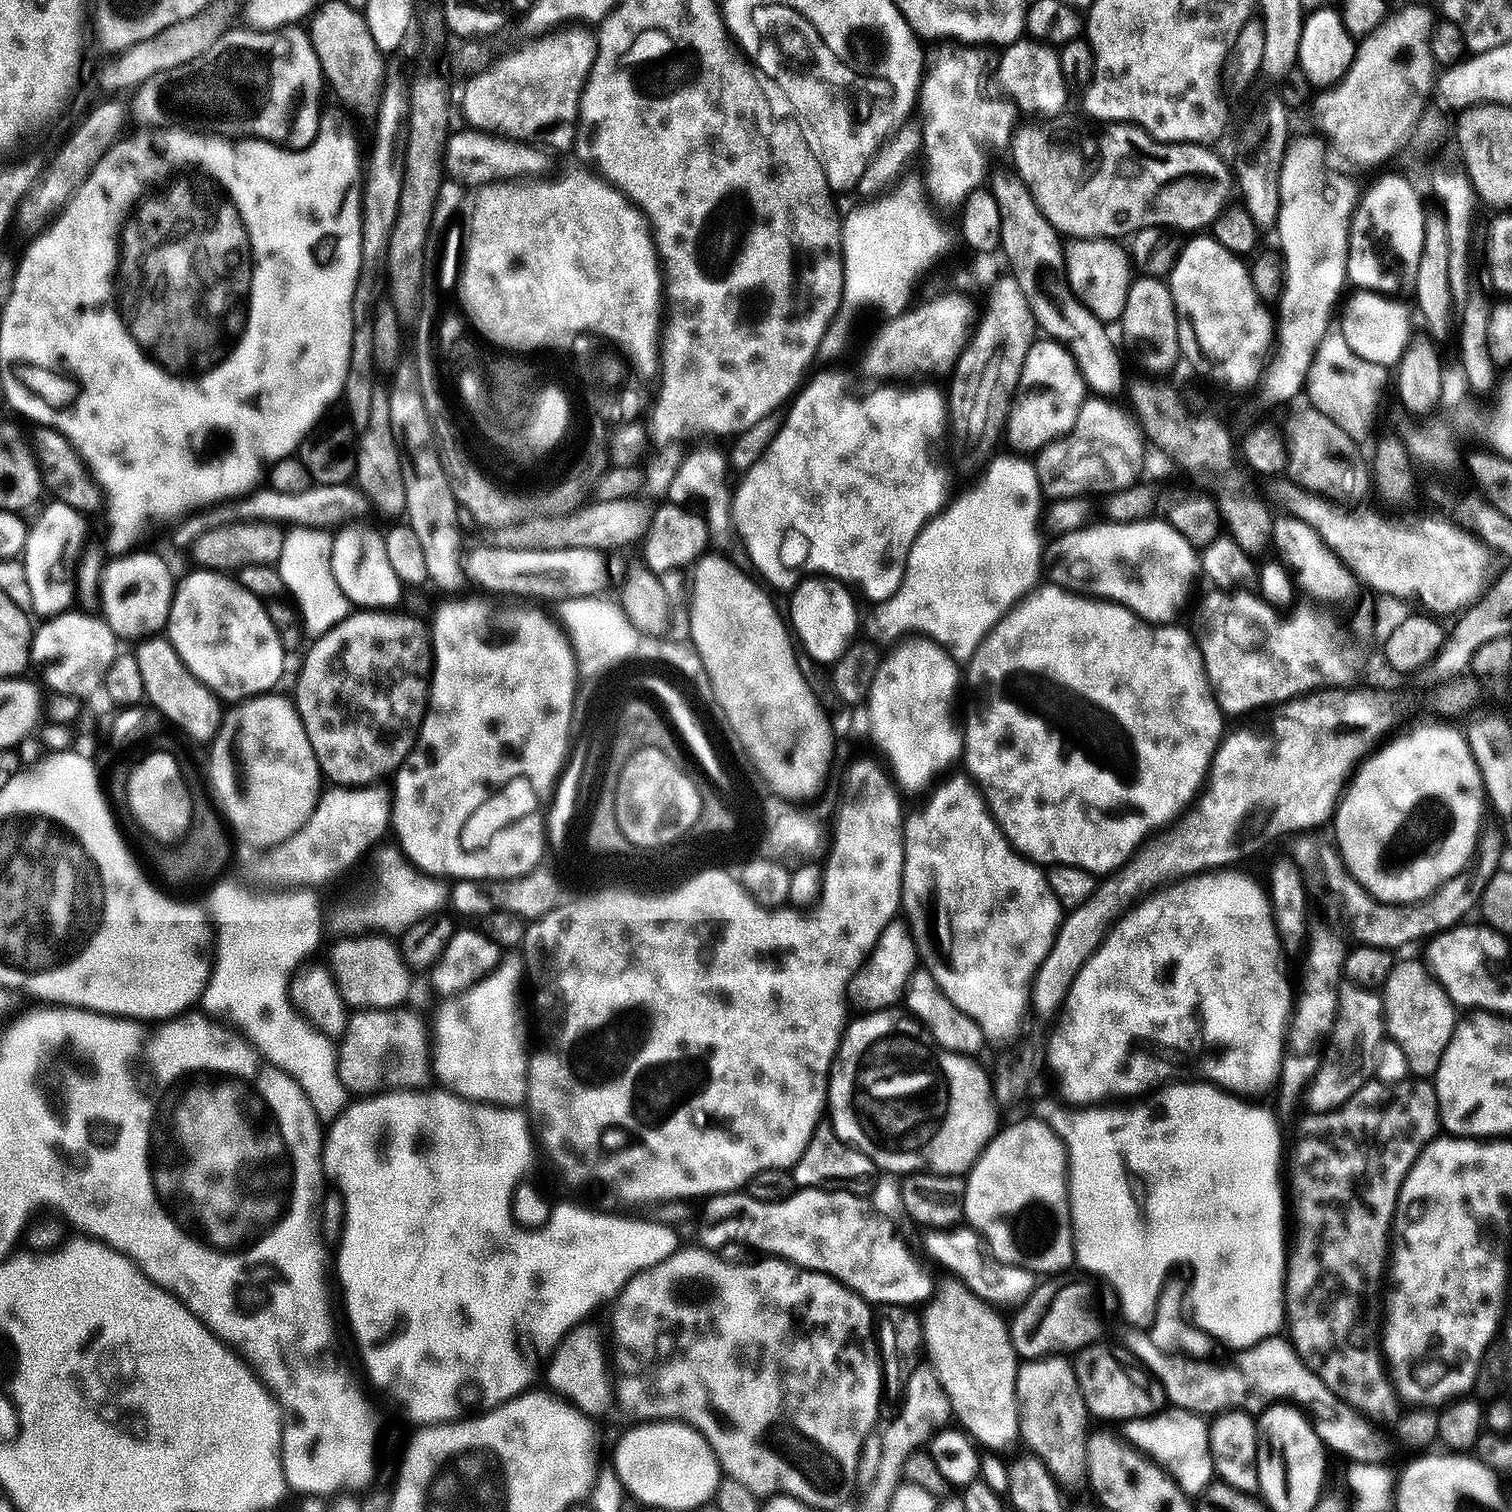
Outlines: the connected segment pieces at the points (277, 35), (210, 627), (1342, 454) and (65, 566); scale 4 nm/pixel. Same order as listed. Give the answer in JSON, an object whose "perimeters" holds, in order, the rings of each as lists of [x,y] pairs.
{"perimeters":[[[[287,26],[277,31],[241,29],[225,31],[206,54],[166,73],[166,80],[180,84],[176,88],[177,110],[184,116],[196,115],[212,127],[209,129],[229,138],[267,140],[269,144],[293,150],[310,146],[320,135],[320,99],[324,88],[326,92],[324,71],[320,69],[318,54],[312,49],[312,39],[300,26]]],[[[195,571],[181,580],[179,577],[175,585],[166,638],[174,646],[184,665],[221,701],[239,702],[250,696],[271,693],[275,689],[272,687],[284,676],[286,653],[274,630],[274,622],[270,622],[265,601],[246,590],[235,579],[227,580],[229,577],[225,573]]],[[[1303,406],[1297,412],[1292,412],[1284,420],[1282,441],[1287,453],[1286,476],[1291,483],[1306,491],[1316,492],[1335,502],[1352,502],[1355,496],[1360,496],[1370,488],[1370,468],[1356,457],[1356,452],[1348,437],[1344,435],[1334,421],[1311,406]]],[[[53,499],[51,503],[44,509],[41,507],[40,517],[31,521],[22,557],[30,585],[32,612],[40,618],[69,611],[75,605],[72,603],[77,603],[76,571],[89,543],[85,513],[74,510],[74,506],[66,506],[61,500]]]]}

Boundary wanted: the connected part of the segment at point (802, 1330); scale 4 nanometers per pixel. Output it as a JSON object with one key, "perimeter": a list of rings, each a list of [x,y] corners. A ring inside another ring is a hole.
{"perimeter":[[[684,1246],[681,1247],[670,1258],[658,1262],[658,1266],[650,1266],[642,1270],[621,1290],[616,1297],[612,1308],[612,1332],[616,1335],[616,1344],[620,1347],[620,1368],[624,1374],[619,1375],[615,1383],[618,1404],[625,1408],[635,1419],[640,1422],[679,1422],[688,1425],[696,1432],[702,1434],[702,1438],[710,1446],[712,1453],[716,1455],[716,1461],[720,1463],[720,1471],[724,1476],[734,1478],[734,1482],[742,1482],[746,1490],[750,1490],[757,1498],[771,1498],[774,1496],[793,1496],[796,1500],[801,1500],[803,1504],[808,1504],[814,1510],[820,1508],[836,1508],[848,1495],[856,1484],[856,1471],[860,1461],[860,1451],[866,1442],[866,1438],[877,1427],[876,1419],[880,1416],[880,1400],[882,1401],[882,1365],[880,1363],[880,1354],[878,1351],[878,1340],[874,1335],[874,1312],[870,1307],[869,1301],[863,1300],[858,1293],[852,1291],[840,1280],[835,1280],[832,1276],[827,1276],[824,1272],[815,1272],[809,1268],[800,1268],[792,1263],[791,1260],[782,1260],[779,1258],[756,1258],[753,1264],[731,1264],[728,1260],[723,1260],[723,1255],[709,1250],[703,1246]]]}

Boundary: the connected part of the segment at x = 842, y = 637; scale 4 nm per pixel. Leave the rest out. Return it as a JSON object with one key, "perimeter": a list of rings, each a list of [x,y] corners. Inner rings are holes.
{"perimeter":[[[823,574],[809,575],[791,589],[789,596],[792,597],[788,600],[788,612],[786,608],[791,631],[799,647],[801,644],[800,648],[820,665],[831,666],[840,660],[857,635],[856,604],[852,601],[851,595],[853,596],[853,593],[841,581]]]}

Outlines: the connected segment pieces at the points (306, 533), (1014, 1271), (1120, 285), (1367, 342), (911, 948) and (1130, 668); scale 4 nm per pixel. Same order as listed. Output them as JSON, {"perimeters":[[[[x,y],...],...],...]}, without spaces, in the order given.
{"perimeters":[[[[292,526],[284,532],[284,549],[278,571],[283,591],[294,601],[304,626],[304,635],[315,638],[326,634],[350,615],[346,594],[338,586],[332,569],[333,537],[321,528]]],[[[970,1226],[934,1228],[923,1233],[924,1248],[932,1260],[937,1260],[955,1279],[964,1284],[978,1298],[987,1300],[993,1306],[1012,1304],[1019,1306],[1036,1291],[1037,1273],[1002,1262],[988,1251],[979,1234]]],[[[1069,239],[1063,245],[1064,275],[1073,295],[1103,322],[1119,321],[1126,306],[1126,294],[1134,279],[1130,256],[1115,239]]],[[[1357,289],[1349,299],[1345,299],[1338,320],[1338,328],[1344,339],[1358,356],[1387,368],[1399,363],[1408,348],[1414,329],[1412,329],[1411,307],[1389,295]]],[[[903,919],[891,920],[882,930],[874,950],[869,954],[864,965],[850,978],[848,983],[847,1003],[861,1013],[882,1012],[899,1005],[904,999],[904,988],[908,985],[910,974],[918,967],[916,943],[907,923]]],[[[1048,582],[1029,592],[1020,603],[1013,606],[988,631],[988,636],[978,646],[972,659],[967,661],[966,688],[968,684],[968,692],[972,697],[968,700],[968,717],[962,720],[962,764],[968,767],[965,768],[967,775],[975,780],[977,788],[984,793],[988,810],[996,819],[998,827],[1004,831],[1004,837],[1020,855],[1032,863],[1041,866],[1078,866],[1093,874],[1115,873],[1136,855],[1149,837],[1183,817],[1193,801],[1200,796],[1210,776],[1216,748],[1226,732],[1226,717],[1217,706],[1212,688],[1208,685],[1202,654],[1193,633],[1189,629],[1187,632],[1184,628],[1176,627],[1175,623],[1150,624],[1123,605],[1077,595]]]]}

